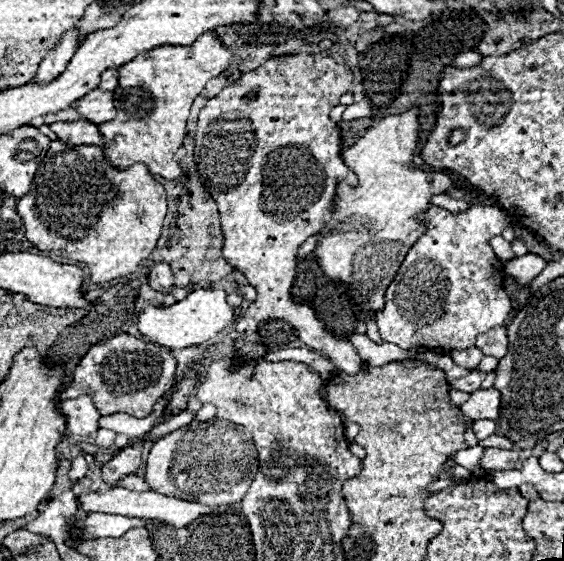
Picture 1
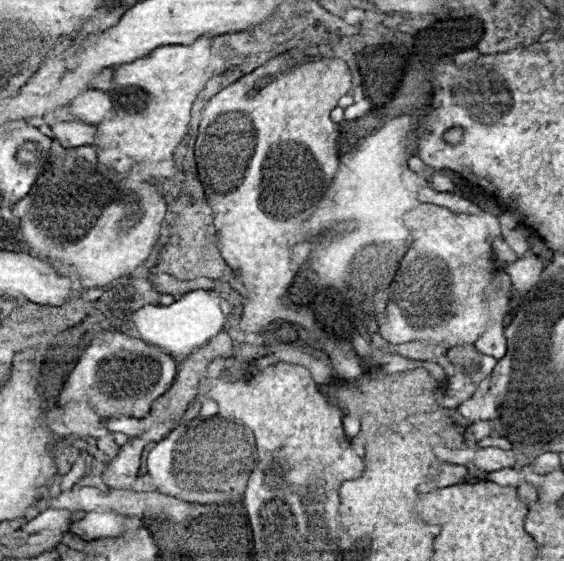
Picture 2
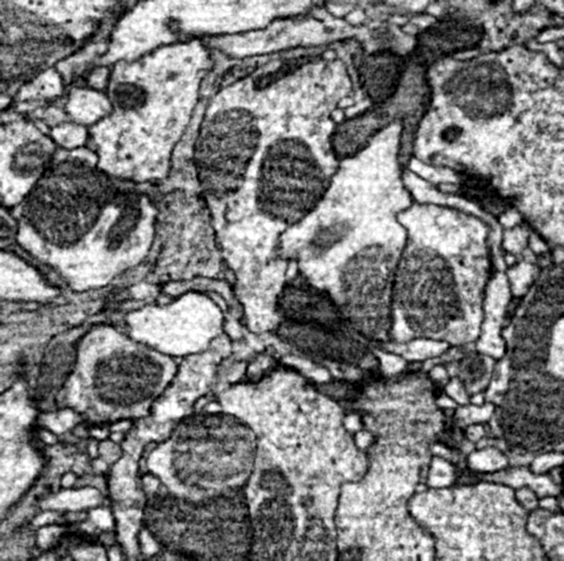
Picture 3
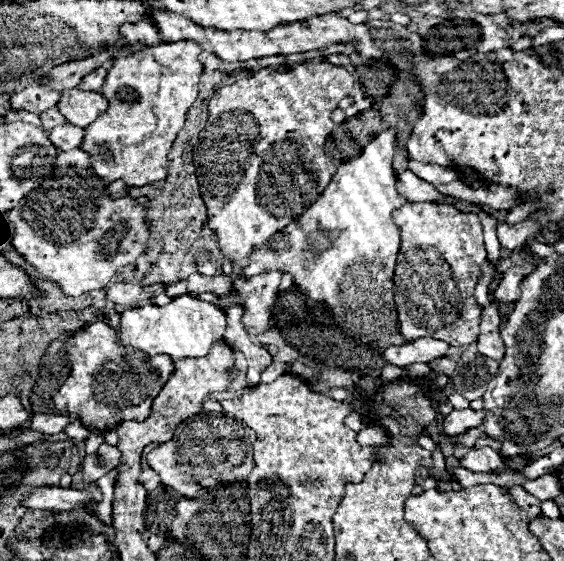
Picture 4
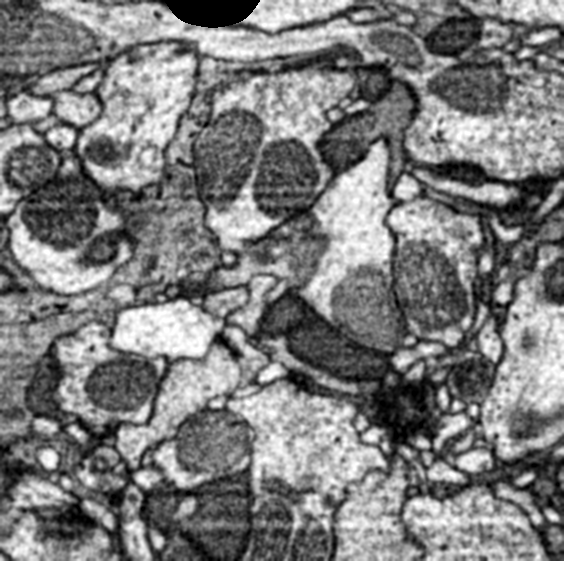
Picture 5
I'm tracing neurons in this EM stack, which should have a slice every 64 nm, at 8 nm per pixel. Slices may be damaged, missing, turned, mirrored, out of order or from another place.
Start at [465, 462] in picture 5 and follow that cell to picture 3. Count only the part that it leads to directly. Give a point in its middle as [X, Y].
[489, 460]

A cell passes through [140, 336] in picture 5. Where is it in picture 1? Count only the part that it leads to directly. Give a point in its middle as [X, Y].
[206, 314]

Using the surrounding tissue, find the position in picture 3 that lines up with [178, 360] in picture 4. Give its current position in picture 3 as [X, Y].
[178, 360]

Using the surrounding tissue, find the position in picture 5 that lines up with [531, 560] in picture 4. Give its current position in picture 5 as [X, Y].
[531, 560]

